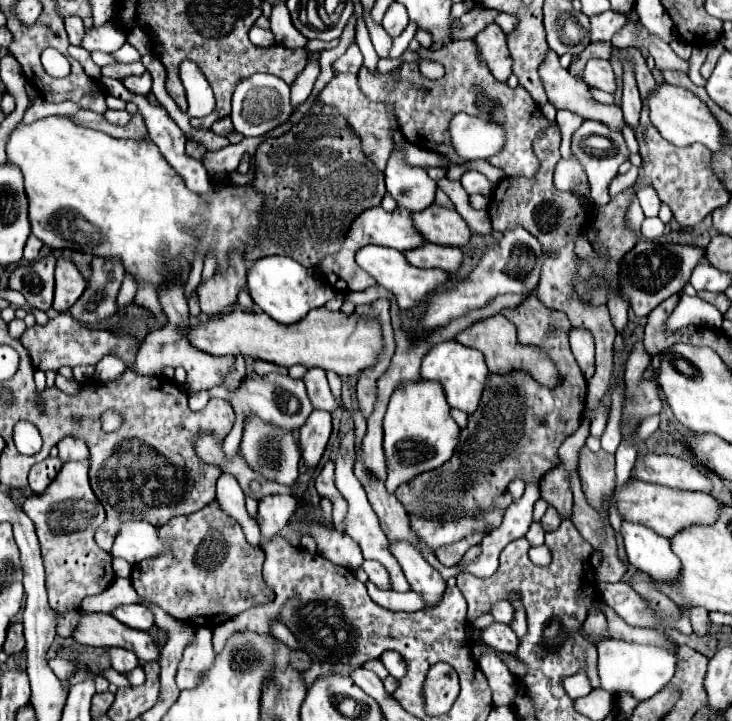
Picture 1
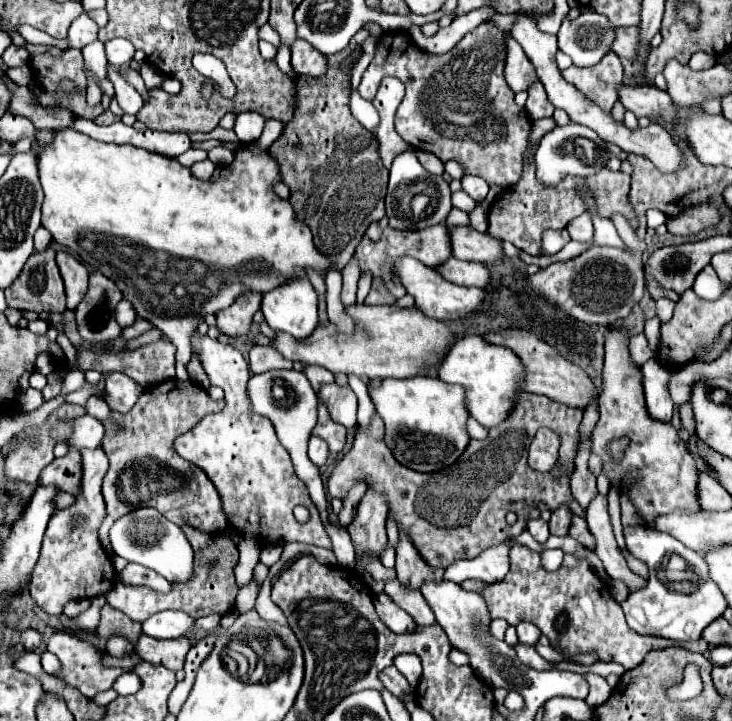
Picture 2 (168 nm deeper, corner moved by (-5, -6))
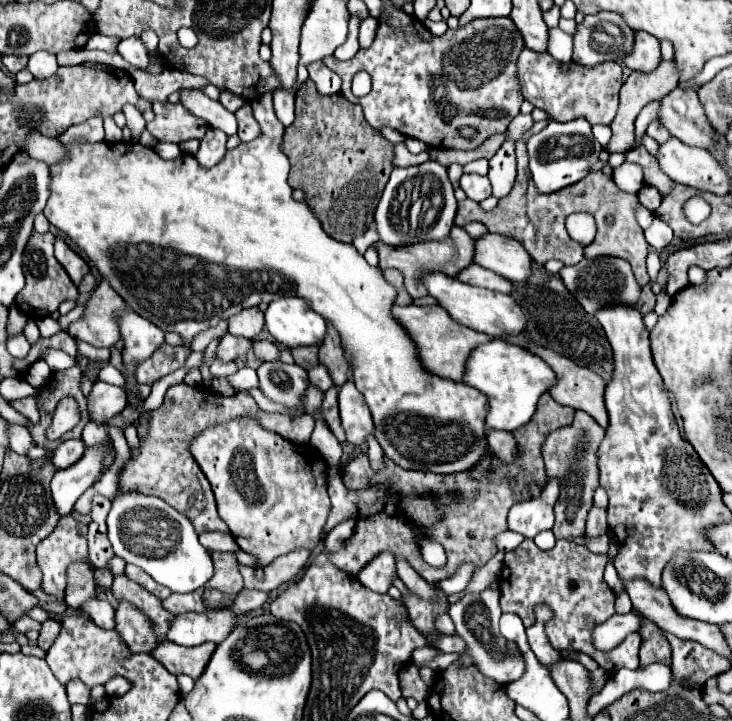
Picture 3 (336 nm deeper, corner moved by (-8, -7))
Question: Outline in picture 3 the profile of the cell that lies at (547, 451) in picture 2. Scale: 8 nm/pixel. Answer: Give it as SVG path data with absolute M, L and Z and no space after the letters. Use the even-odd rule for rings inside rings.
M576 410L574 414L574 422L568 428L558 428L554 430L542 448L542 456L544 456L544 464L546 464L546 472L548 472L548 480L556 478L560 482L560 498L554 506L556 512L556 524L552 528L556 538L578 538L584 536L584 528L586 528L586 516L592 508L592 496L594 490L598 488L598 460L596 460L596 452L600 446L600 440L604 438L604 430L596 424L596 420L592 416L588 416L582 410Z

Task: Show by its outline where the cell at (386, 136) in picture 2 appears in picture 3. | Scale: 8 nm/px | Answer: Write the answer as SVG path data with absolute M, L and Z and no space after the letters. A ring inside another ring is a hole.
M396 144L394 148L394 166L416 166L416 164L422 164L426 160L430 160L430 152L424 152L424 156L418 156L418 154L410 154L406 144Z

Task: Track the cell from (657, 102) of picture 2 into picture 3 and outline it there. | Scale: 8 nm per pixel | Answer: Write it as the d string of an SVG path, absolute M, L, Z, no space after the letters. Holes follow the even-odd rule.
M674 88L662 98L660 124L664 124L674 138L682 140L688 146L704 150L716 148L714 128L712 124L708 124L708 118L704 116L704 108L700 108L700 100L694 88Z

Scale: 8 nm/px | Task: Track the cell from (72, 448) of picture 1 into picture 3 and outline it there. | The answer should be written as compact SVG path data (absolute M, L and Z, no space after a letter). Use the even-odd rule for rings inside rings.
M96 382L92 386L92 392L88 396L88 412L90 420L94 422L106 422L114 414L122 412L126 408L126 392L120 386L112 386L106 382Z

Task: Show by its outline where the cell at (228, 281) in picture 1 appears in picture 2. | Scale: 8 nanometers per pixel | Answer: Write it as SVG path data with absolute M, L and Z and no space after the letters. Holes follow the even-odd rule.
M245 293L239 295L231 307L221 309L215 317L217 317L217 329L225 335L245 335L251 329L251 321L255 311L259 311L261 307L261 293Z

